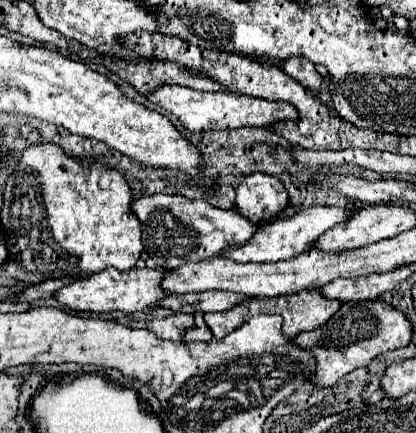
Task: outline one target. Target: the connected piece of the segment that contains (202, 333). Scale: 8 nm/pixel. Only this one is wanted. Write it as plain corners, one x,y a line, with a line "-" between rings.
194,313
196,323
194,327
182,337
182,341
210,341
212,339
212,331
208,329
206,321
204,321
204,313

